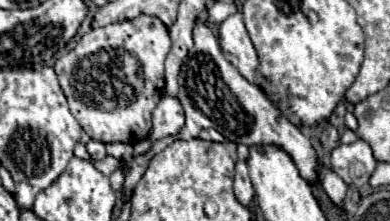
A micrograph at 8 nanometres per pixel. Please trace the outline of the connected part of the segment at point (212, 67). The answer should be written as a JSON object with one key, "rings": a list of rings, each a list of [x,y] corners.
{"rings":[[[196,19],[194,23],[194,47],[190,49],[188,57],[182,63],[180,75],[178,75],[178,99],[184,107],[186,113],[186,125],[182,127],[182,131],[174,137],[164,137],[160,141],[156,141],[152,145],[152,149],[146,155],[134,157],[132,161],[132,169],[126,177],[124,189],[122,189],[122,203],[130,201],[130,193],[136,187],[140,175],[146,169],[146,163],[152,155],[156,155],[158,151],[162,151],[166,145],[174,143],[174,141],[188,141],[198,137],[200,129],[204,127],[212,127],[218,133],[222,133],[226,139],[234,141],[234,143],[244,143],[244,145],[260,145],[260,143],[272,143],[272,145],[280,145],[284,147],[284,151],[294,159],[296,167],[300,169],[300,175],[308,181],[314,183],[316,175],[316,151],[312,147],[312,143],[308,141],[308,137],[294,125],[290,123],[282,111],[278,111],[278,107],[274,107],[274,103],[262,93],[260,87],[248,83],[240,71],[222,55],[222,47],[218,43],[218,35],[212,31],[212,27],[200,19]]]}

